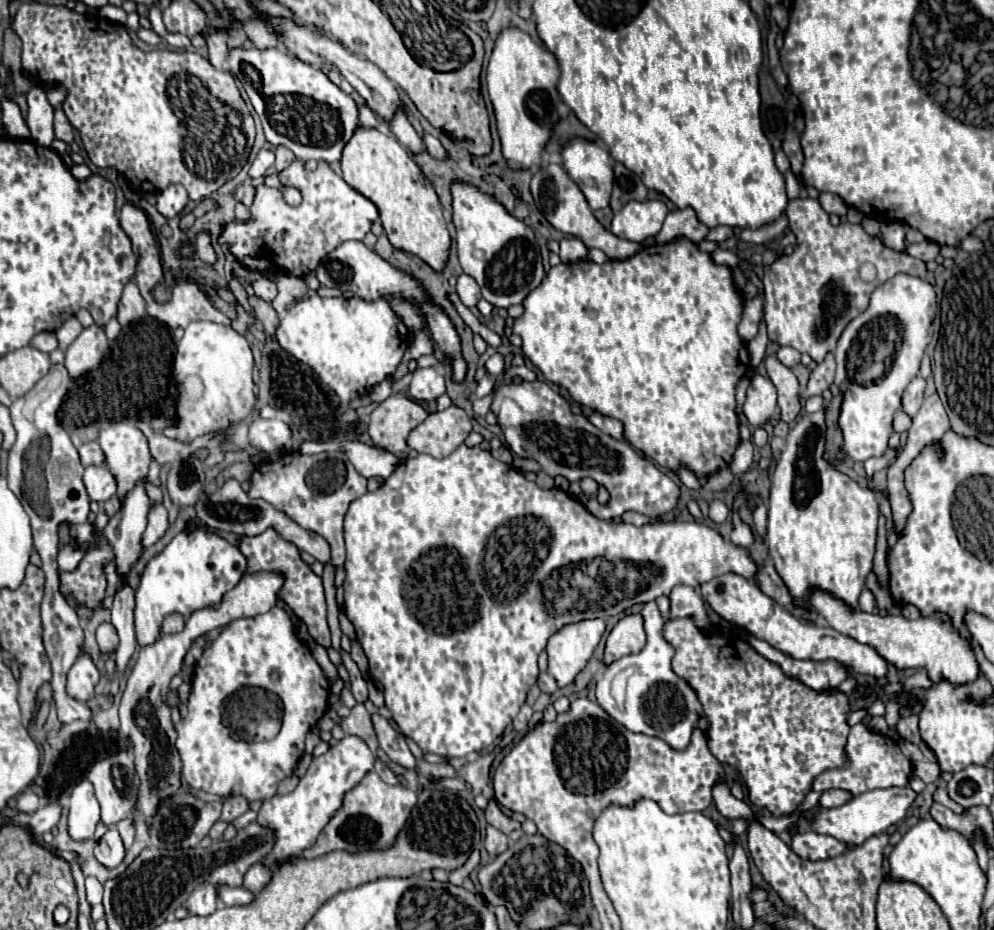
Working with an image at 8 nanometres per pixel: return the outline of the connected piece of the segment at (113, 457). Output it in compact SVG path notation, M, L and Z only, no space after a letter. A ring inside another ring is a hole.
M114 422L114 424L110 424L108 428L100 430L100 434L98 434L98 444L100 444L102 452L104 452L108 470L110 470L112 476L116 478L116 486L118 486L116 496L118 496L120 500L126 498L126 494L128 494L134 486L144 484L144 486L146 486L146 494L150 496L150 500L152 500L152 502L158 502L158 504L162 502L162 490L156 488L152 482L146 482L146 474L148 474L148 466L150 466L150 462L152 462L152 454L150 454L150 450L148 450L148 440L146 440L146 436L142 434L140 428L128 426L128 424L124 424L124 422Z

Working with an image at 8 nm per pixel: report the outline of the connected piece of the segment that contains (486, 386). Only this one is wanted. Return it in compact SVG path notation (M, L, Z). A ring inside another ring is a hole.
M487 373L479 382L476 388L476 396L478 398L483 398L490 394L495 386L496 377Z

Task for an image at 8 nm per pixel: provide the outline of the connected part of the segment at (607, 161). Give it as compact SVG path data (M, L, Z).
M570 140L564 150L564 168L578 184L592 210L606 208L612 194L612 158L598 142Z

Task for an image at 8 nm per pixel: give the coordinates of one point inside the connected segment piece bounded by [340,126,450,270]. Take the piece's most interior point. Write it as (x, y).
(377, 166)

